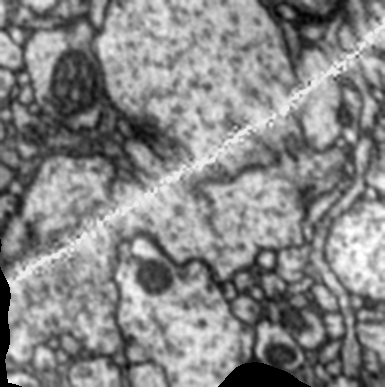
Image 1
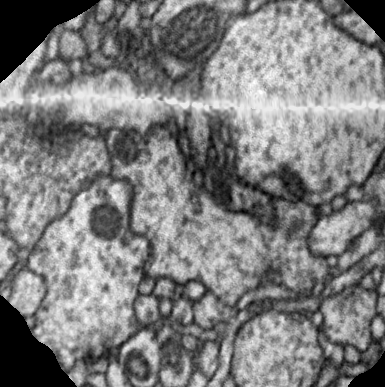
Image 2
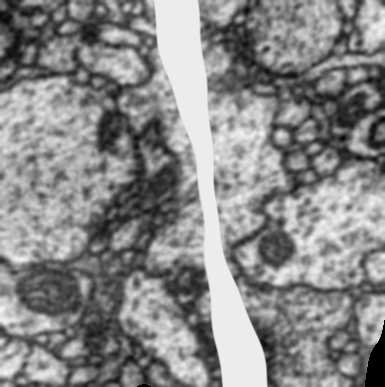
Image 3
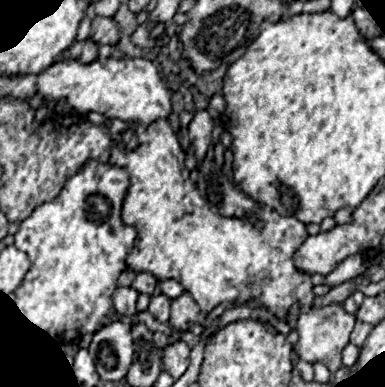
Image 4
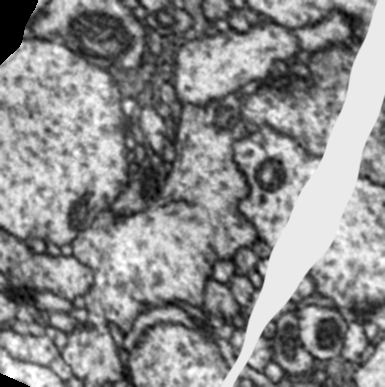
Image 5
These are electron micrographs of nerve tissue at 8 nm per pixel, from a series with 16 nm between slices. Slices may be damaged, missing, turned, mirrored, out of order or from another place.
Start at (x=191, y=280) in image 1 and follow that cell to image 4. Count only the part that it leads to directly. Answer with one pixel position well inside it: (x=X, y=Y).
(x=77, y=243)

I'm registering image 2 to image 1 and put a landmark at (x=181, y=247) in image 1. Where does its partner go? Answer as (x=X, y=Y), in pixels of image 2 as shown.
(x=144, y=221)

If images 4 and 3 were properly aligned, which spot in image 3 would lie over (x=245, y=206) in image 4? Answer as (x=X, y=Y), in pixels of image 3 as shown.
(x=149, y=150)

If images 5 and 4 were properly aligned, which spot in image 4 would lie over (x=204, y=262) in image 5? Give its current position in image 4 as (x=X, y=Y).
(x=183, y=277)

